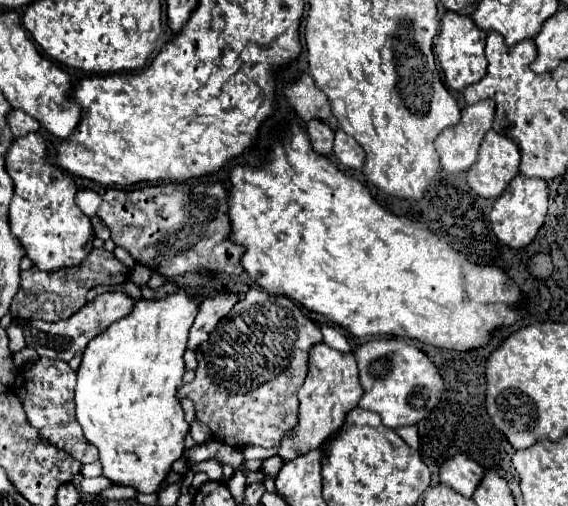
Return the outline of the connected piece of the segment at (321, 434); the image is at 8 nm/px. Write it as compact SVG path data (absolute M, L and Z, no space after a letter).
M319 343L309 353L309 373L299 389L299 421L297 425L283 437L283 443L273 448L258 446L245 446L241 449L246 460L265 459L279 456L283 463L289 463L297 459L299 455L305 455L311 449L321 447L327 439L331 439L341 425L345 423L345 417L351 409L357 407L359 399L363 395L359 375L357 375L357 363L351 353L341 355L339 351L333 351L325 343Z

